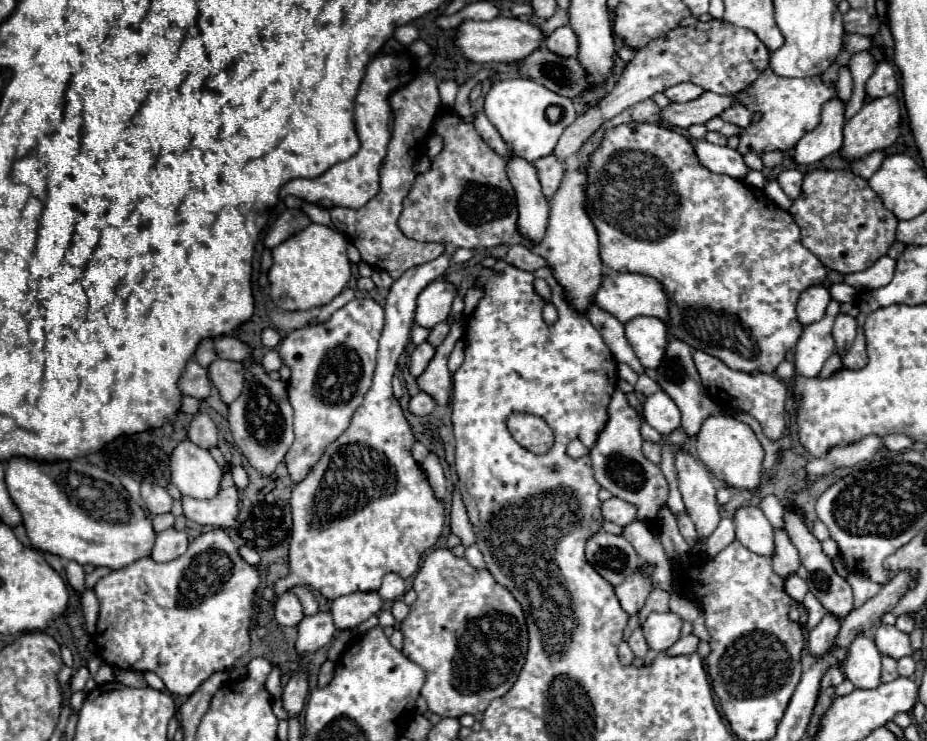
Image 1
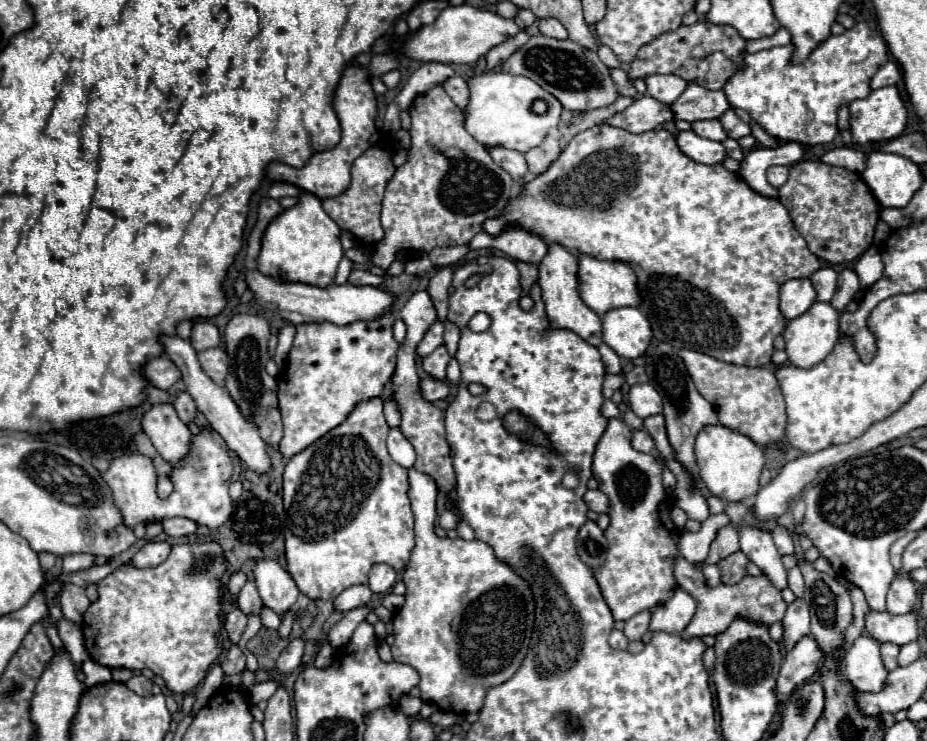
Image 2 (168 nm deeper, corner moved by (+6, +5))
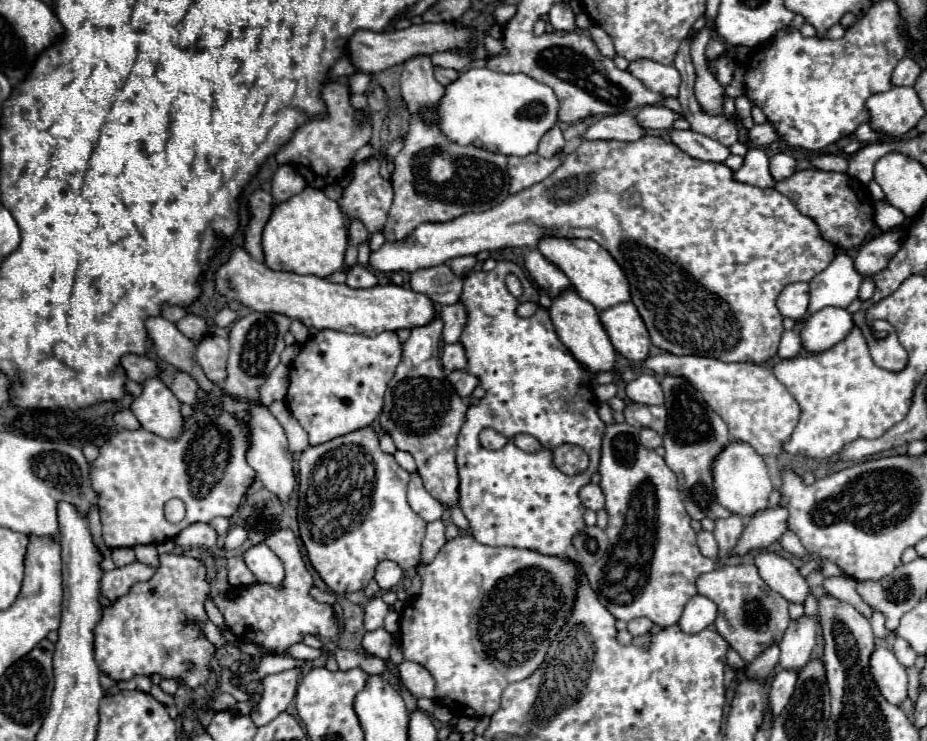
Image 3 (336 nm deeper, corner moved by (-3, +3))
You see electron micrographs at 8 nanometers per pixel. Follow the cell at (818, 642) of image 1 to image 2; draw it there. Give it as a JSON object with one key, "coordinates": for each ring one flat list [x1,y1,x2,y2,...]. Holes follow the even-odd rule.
{"coordinates":[[803,636,785,656,777,678,777,694,791,694,797,686,811,680,811,676,821,670,821,660,825,660,825,654,817,648,813,636]]}

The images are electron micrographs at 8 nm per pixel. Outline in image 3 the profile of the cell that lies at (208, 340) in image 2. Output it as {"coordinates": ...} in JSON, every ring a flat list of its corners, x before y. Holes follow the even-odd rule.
{"coordinates":[[186,314,182,320,178,320,176,322,176,328,184,336,188,336,192,340,202,340,208,334,208,324,204,322,204,318,194,316,194,314]]}

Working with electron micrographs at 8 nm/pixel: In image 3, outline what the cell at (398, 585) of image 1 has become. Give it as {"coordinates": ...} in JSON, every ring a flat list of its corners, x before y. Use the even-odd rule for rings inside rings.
{"coordinates":[[382,560,378,566,376,566,376,582,378,586,386,592,386,590,392,590,400,580,402,580,402,570,396,562,392,560]]}

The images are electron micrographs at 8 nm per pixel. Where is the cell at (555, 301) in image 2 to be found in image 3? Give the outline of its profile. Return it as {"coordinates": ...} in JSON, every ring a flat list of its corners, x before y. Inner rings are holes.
{"coordinates":[[568,290,568,292,564,292,564,294,560,294,558,298,552,300,550,318,552,318,552,324,554,324,556,334,562,340,562,344,572,352,572,356,588,372,598,374,598,372,610,372,610,370,614,370,616,350,614,350,610,338,608,338,606,330,600,324,598,310,594,306,590,306,590,302,582,300,574,290]]}

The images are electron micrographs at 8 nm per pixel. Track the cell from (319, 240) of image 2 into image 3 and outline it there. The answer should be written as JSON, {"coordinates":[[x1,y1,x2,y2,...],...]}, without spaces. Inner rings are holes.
{"coordinates":[[306,186,286,202,276,202,262,232,266,266,270,266,272,270,312,274,320,278,326,278,344,266,346,244,348,228,338,202,330,200,324,192,310,186]]}

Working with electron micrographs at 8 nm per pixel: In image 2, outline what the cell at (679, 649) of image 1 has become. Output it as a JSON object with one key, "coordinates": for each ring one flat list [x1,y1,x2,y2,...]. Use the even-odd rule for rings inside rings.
{"coordinates":[[677,556,677,560,673,562,673,574,677,576,677,584,697,600,697,612,695,612,693,620,679,634,683,640,701,638,705,634,715,636,715,634,723,632,735,616,749,616,749,618,753,618,757,622,763,622,763,624,773,624,777,620,783,620,783,616,785,616,787,604,781,598,781,592,777,588,773,588,773,584,769,584,767,576,757,576,757,578,747,576,739,584,733,584,733,586,719,584,717,588,709,588,705,584,703,572,695,570,695,566,689,560,685,560,683,556]]}

